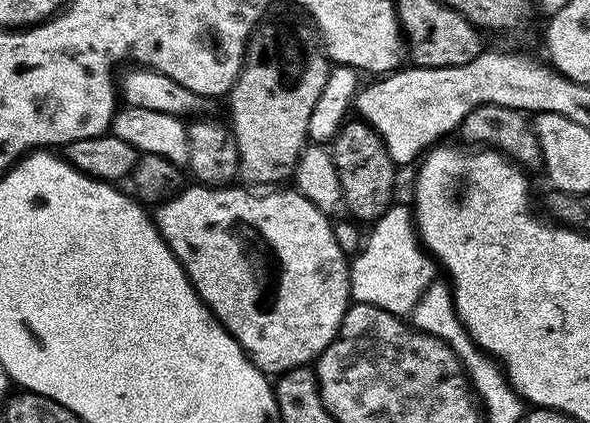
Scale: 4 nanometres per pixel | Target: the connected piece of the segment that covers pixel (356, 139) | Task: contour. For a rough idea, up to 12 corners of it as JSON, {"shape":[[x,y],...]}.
{"shape":[[374,127],[331,140],[345,211],[369,225],[394,202],[398,168]]}

